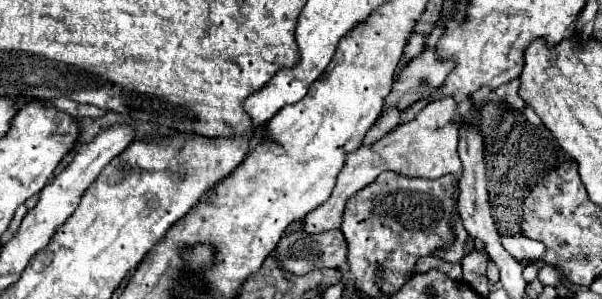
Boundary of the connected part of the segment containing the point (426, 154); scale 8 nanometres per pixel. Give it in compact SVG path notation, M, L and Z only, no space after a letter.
M453 98L435 100L435 102L427 104L417 114L415 120L397 126L387 136L383 136L379 142L375 142L371 146L361 146L355 152L347 154L347 160L343 164L343 170L339 172L337 184L331 192L331 198L301 220L303 230L309 234L319 234L319 232L341 228L341 222L343 222L341 216L343 216L347 198L351 198L361 188L375 182L375 178L385 170L393 170L393 172L405 174L405 176L419 176L419 178L427 178L427 180L437 180L445 174L453 174L455 178L459 178L459 174L461 174L461 162L457 156L459 128L457 128L457 124L451 122L453 118L457 118Z

